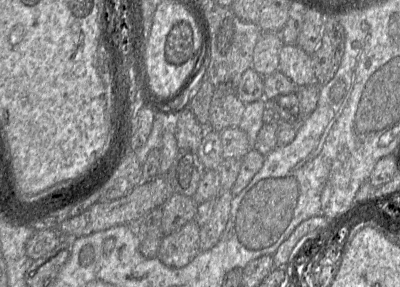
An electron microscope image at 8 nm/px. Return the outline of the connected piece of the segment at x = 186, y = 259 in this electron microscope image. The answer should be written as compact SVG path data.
M191 220L179 230L164 235L157 257L170 268L179 269L189 264L199 252L200 226Z

